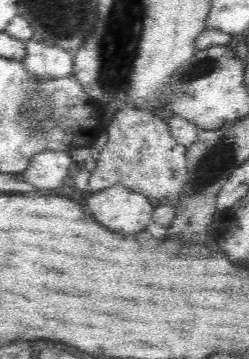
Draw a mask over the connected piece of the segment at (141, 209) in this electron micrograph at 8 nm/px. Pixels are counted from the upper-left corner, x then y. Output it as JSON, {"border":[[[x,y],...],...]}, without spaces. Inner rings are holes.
{"border":[[[122,183],[103,188],[88,198],[88,210],[94,220],[122,234],[144,230],[151,222],[154,209],[147,196],[132,191]]]}

